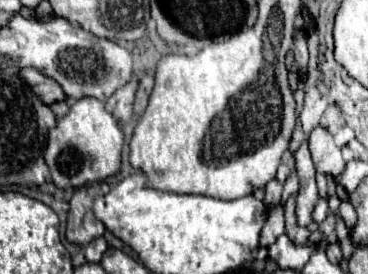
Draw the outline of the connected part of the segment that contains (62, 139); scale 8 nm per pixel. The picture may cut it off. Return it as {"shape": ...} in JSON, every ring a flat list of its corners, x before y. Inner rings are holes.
{"shape":[[86,96,70,106,68,114,58,120,50,130,46,146,46,164,50,168,52,182,58,188,80,188,94,180,104,180,120,170,120,154,124,144,124,132,114,114,110,114,104,102]]}

